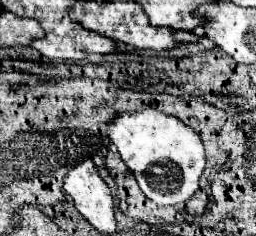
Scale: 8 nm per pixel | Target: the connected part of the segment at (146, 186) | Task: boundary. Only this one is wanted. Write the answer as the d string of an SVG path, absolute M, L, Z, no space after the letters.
M155 108L123 114L109 124L109 138L125 166L135 176L143 194L159 206L181 204L199 188L199 176L205 168L203 142L199 134L185 126L179 118L167 116Z

